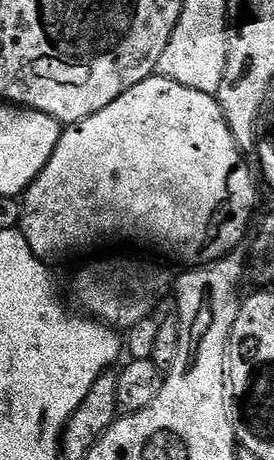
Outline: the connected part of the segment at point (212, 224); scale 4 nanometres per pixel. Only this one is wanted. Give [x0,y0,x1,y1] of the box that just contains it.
[20,74,258,265]

